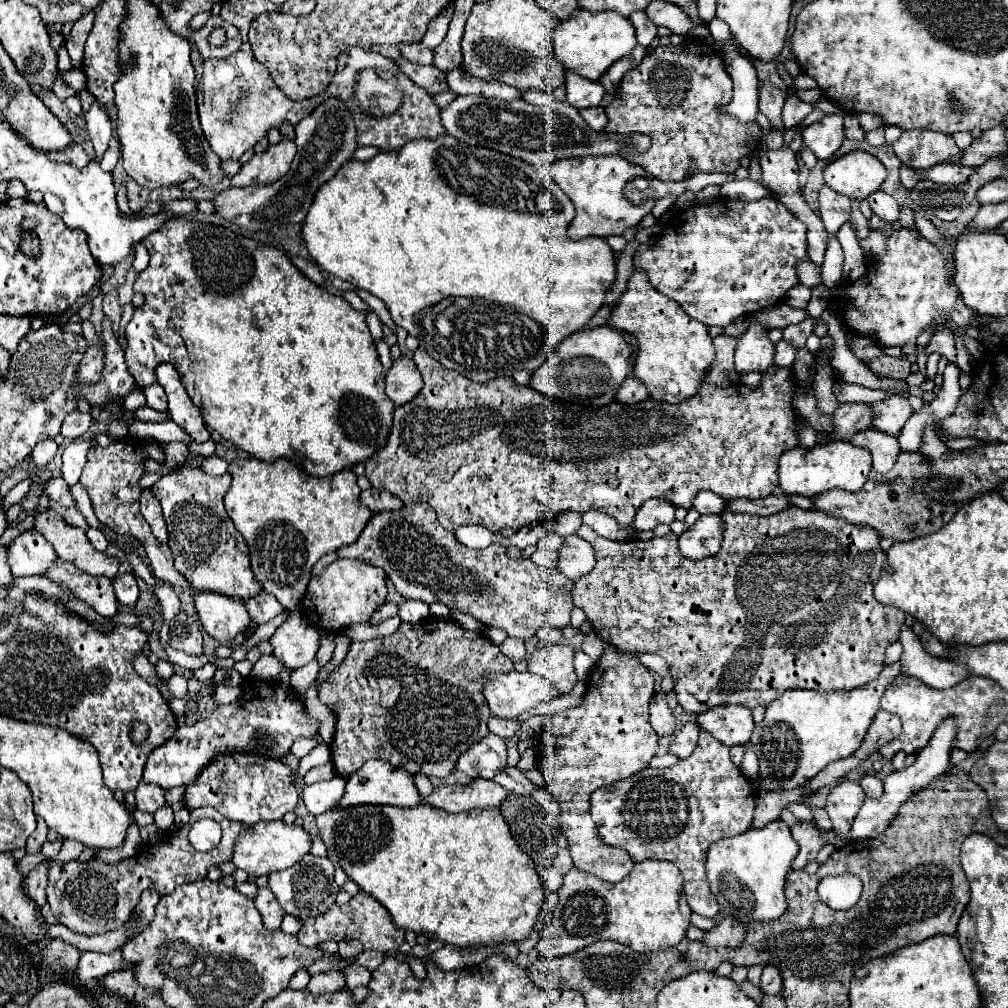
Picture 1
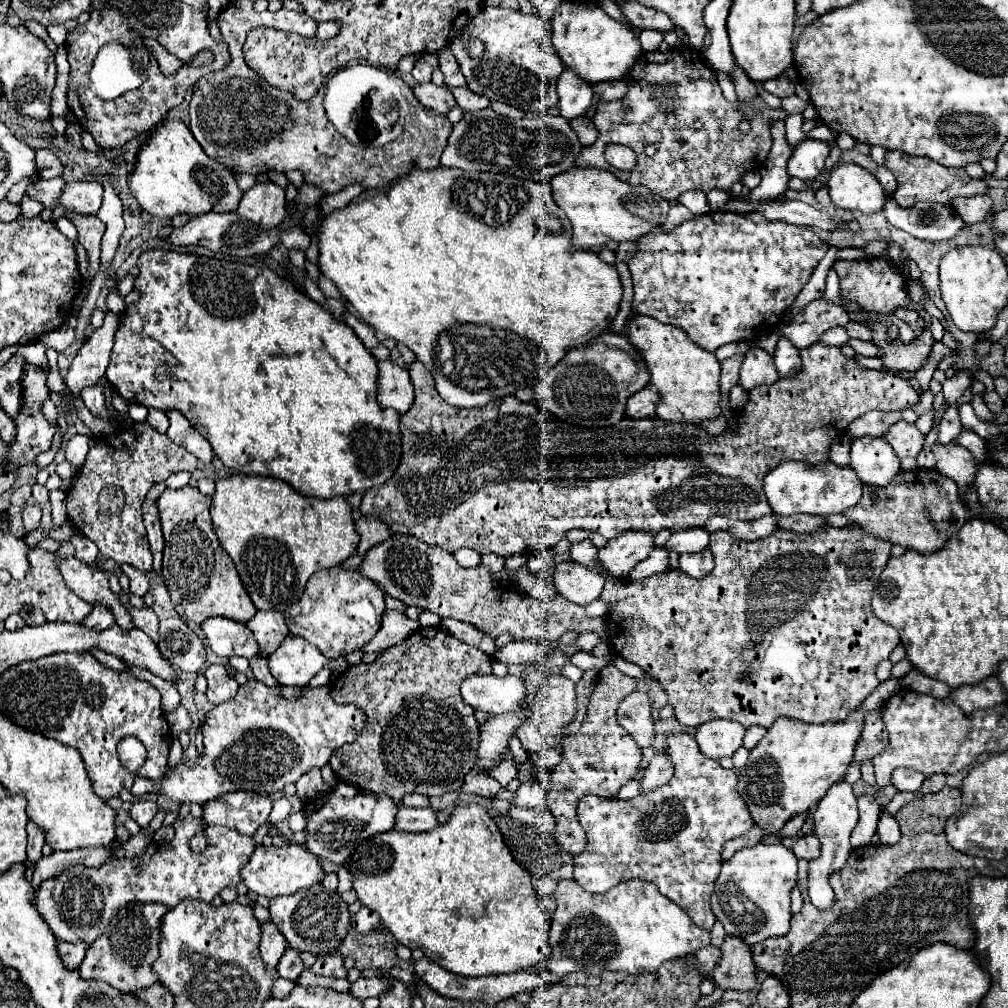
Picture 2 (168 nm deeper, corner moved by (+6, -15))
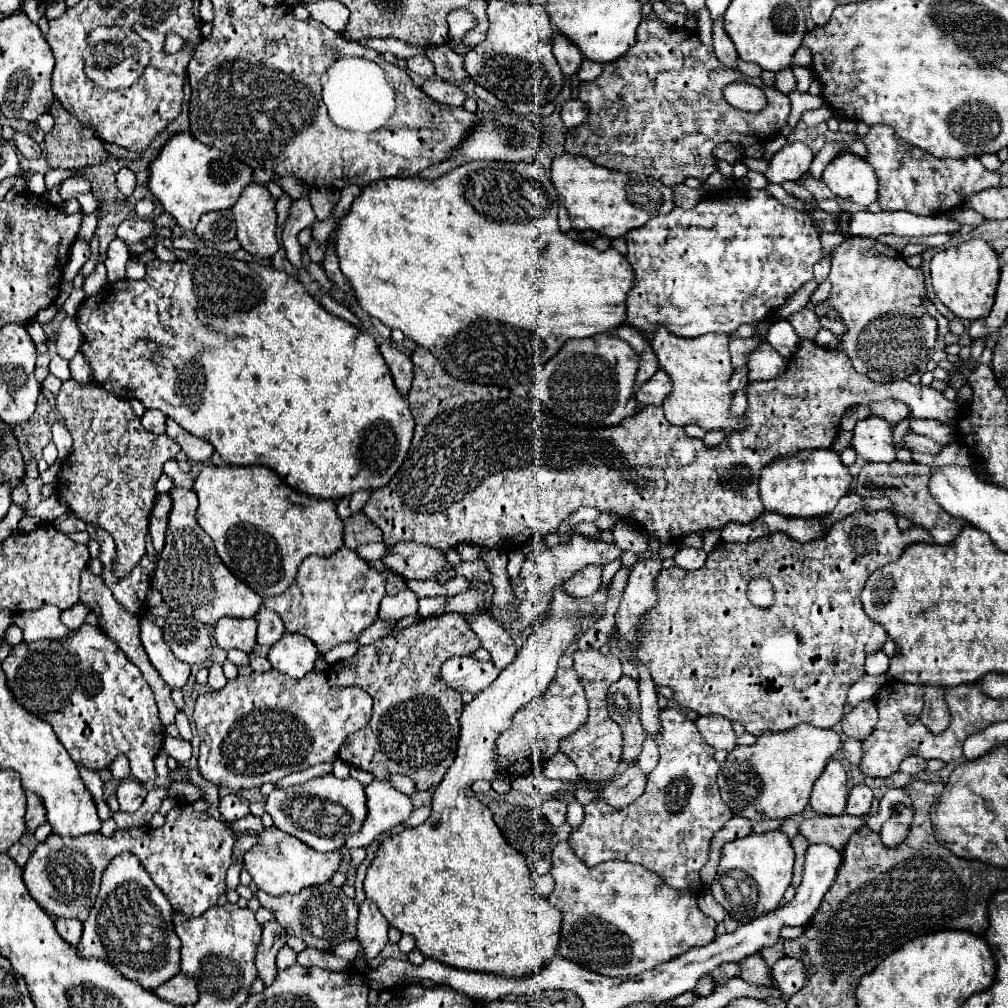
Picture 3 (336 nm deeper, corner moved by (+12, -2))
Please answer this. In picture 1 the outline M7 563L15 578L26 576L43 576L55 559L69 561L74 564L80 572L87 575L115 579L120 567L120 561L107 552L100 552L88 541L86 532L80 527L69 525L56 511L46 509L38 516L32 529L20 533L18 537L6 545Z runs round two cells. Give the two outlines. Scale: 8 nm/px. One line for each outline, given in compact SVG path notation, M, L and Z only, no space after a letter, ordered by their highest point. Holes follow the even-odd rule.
M46 509L40 513L36 516L33 528L37 529L48 541L49 545L54 548L57 558L74 564L74 566L80 569L80 572L92 576L106 577L112 580L117 576L116 573L118 573L118 567L120 567L120 561L107 552L100 552L95 549L95 547L90 544L90 541L88 541L84 529L69 525L56 511Z
M35 528L20 533L5 547L7 563L15 578L43 576L45 570L57 559L54 548Z

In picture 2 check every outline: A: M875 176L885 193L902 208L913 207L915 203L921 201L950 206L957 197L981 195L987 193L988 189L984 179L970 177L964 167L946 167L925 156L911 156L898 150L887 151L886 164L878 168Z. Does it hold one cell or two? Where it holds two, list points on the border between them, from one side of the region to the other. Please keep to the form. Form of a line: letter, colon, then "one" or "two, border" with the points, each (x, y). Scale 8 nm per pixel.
A: two, border (885, 164), (885, 167), (895, 177), (897, 184), (889, 194)

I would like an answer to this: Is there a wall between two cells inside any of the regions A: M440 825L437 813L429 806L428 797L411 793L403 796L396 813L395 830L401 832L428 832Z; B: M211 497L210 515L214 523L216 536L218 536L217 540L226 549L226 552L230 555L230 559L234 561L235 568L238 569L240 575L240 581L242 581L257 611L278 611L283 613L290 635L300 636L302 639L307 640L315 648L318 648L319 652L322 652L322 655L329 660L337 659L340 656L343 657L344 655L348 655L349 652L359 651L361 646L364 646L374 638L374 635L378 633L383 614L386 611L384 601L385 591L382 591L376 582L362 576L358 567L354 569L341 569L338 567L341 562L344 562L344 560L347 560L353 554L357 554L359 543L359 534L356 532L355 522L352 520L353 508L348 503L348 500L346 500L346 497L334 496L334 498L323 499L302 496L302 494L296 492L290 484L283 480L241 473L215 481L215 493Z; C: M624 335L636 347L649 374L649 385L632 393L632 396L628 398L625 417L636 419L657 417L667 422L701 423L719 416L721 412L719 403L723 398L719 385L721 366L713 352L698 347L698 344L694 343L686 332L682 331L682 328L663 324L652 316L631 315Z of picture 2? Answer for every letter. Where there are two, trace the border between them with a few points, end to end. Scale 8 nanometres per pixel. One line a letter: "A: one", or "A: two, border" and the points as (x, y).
A: two, border (401, 804), (413, 807), (428, 806)
B: two, border (337, 566), (318, 569), (304, 584), (303, 591), (299, 597), (283, 613)
C: two, border (648, 385), (659, 395), (659, 401), (655, 405), (655, 416)

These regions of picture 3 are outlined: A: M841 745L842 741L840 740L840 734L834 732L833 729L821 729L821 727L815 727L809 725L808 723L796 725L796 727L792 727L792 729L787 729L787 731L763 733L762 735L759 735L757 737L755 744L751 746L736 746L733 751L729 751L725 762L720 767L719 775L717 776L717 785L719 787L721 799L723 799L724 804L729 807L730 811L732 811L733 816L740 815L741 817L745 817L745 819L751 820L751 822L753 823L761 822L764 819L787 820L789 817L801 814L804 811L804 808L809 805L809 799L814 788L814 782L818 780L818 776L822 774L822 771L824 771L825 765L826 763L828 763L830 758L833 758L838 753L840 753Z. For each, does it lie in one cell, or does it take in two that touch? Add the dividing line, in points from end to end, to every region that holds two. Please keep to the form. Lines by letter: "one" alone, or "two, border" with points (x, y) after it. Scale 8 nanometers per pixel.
A: one

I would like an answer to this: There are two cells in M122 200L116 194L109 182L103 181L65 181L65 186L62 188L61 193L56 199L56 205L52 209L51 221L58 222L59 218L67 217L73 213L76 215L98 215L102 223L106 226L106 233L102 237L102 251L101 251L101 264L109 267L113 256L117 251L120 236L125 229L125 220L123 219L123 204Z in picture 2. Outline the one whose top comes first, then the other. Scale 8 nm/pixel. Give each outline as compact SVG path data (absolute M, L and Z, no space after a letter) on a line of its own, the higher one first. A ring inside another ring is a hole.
M65 181L65 186L56 199L56 205L52 209L51 221L58 222L59 218L67 217L73 213L76 215L97 215L103 202L103 186L98 181Z
M103 181L103 202L98 209L98 218L106 226L106 233L102 237L101 264L109 267L113 256L117 251L120 236L125 229L125 220L123 219L122 200L116 194L109 182Z

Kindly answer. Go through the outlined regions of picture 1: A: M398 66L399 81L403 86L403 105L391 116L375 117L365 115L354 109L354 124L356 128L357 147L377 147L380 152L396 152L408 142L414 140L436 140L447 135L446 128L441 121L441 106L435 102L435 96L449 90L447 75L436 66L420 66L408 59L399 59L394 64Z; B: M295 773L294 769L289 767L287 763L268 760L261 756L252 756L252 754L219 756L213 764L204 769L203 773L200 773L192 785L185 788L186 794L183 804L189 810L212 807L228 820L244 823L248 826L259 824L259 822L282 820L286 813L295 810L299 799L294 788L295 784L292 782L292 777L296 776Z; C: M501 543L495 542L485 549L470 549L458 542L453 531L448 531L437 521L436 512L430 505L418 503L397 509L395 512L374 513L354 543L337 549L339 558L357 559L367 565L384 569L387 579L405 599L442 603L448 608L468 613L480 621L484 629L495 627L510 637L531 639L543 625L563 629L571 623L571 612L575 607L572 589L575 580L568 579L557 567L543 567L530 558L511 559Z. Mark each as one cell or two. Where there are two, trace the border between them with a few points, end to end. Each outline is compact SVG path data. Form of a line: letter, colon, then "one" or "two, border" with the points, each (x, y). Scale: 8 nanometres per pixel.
A: two, border (398, 72), (406, 74), (434, 96)
B: one
C: one

